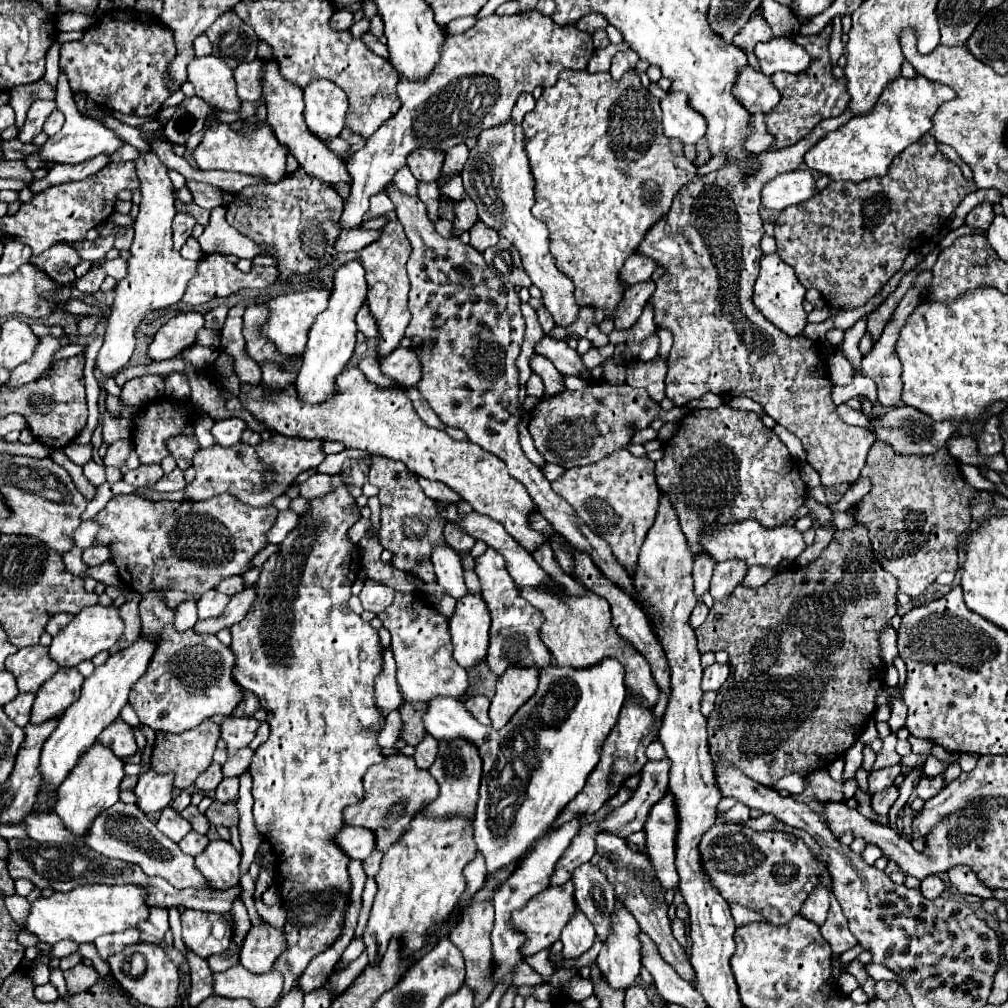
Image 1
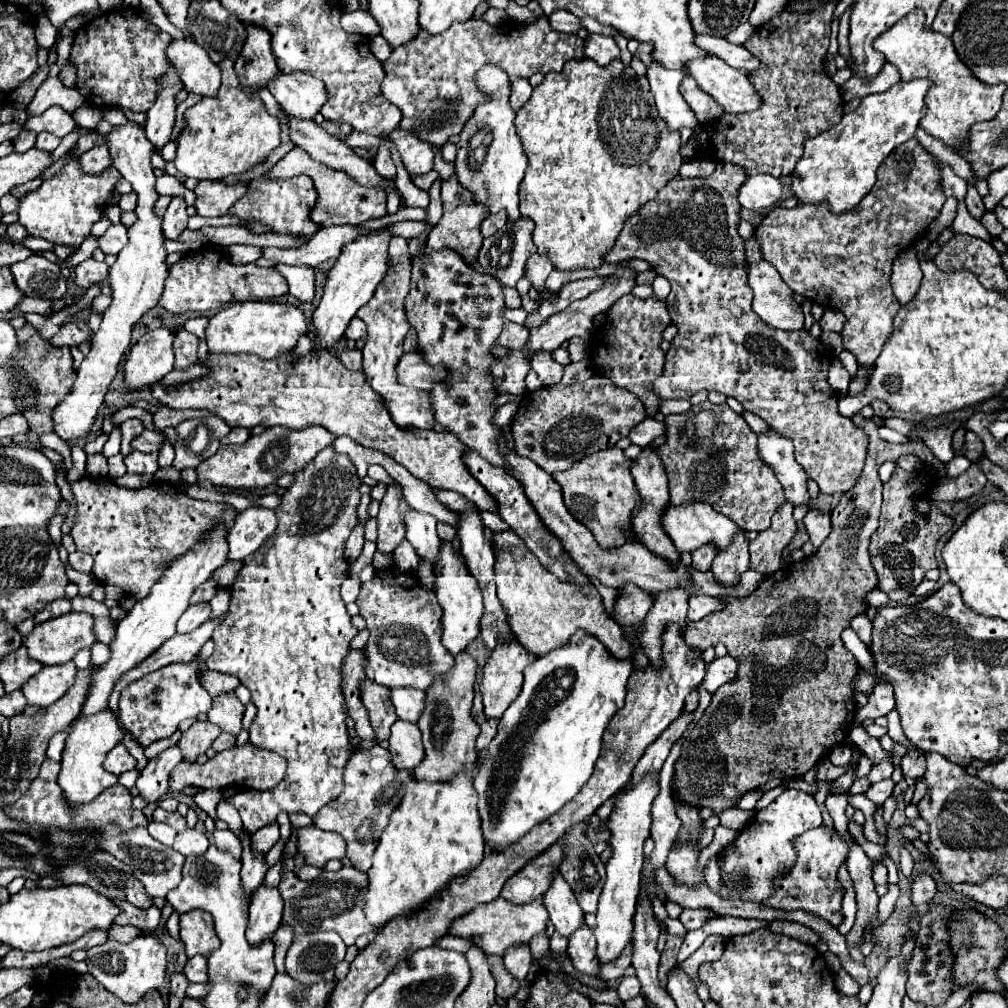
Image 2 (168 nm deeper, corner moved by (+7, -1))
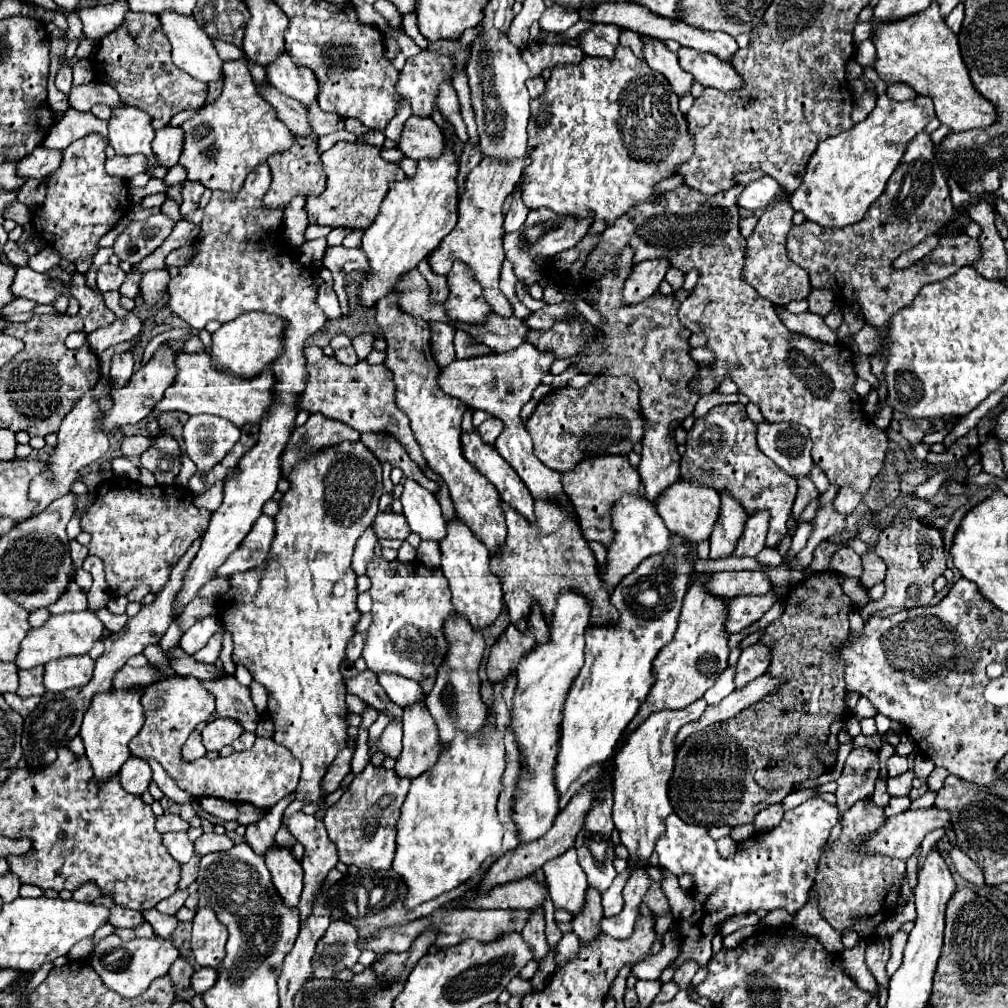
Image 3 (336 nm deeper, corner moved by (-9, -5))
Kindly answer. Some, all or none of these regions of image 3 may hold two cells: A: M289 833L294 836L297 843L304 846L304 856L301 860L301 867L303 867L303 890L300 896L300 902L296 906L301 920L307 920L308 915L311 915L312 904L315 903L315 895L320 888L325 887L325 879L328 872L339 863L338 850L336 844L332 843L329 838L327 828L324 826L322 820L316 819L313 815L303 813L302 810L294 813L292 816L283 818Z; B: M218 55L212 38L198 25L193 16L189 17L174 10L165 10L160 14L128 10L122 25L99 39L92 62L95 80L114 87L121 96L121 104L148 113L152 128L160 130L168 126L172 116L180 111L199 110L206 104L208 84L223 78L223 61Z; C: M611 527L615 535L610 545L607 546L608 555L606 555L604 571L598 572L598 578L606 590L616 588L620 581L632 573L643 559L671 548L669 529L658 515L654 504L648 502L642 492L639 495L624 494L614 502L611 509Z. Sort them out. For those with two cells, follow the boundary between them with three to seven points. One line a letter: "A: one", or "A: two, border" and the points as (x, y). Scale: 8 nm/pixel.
A: one
B: two, border (157, 14), (161, 31), (170, 45), (171, 60), (181, 70), (207, 84)
C: one

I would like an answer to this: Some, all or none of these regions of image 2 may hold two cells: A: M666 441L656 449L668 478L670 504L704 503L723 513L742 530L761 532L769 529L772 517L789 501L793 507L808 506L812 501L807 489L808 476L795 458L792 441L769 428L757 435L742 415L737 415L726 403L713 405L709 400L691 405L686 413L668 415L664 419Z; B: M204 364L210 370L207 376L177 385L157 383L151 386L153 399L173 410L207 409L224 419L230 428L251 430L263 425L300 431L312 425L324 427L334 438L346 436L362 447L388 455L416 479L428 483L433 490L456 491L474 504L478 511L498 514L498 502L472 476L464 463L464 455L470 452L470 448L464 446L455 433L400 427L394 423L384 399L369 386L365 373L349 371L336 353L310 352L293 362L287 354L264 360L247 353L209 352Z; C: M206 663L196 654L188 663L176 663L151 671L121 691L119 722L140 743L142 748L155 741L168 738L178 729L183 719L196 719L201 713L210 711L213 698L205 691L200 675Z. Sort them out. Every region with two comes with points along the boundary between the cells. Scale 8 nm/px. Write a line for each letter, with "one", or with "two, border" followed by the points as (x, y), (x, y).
A: two, border (757, 435), (756, 453), (773, 470), (787, 500)
B: one
C: one

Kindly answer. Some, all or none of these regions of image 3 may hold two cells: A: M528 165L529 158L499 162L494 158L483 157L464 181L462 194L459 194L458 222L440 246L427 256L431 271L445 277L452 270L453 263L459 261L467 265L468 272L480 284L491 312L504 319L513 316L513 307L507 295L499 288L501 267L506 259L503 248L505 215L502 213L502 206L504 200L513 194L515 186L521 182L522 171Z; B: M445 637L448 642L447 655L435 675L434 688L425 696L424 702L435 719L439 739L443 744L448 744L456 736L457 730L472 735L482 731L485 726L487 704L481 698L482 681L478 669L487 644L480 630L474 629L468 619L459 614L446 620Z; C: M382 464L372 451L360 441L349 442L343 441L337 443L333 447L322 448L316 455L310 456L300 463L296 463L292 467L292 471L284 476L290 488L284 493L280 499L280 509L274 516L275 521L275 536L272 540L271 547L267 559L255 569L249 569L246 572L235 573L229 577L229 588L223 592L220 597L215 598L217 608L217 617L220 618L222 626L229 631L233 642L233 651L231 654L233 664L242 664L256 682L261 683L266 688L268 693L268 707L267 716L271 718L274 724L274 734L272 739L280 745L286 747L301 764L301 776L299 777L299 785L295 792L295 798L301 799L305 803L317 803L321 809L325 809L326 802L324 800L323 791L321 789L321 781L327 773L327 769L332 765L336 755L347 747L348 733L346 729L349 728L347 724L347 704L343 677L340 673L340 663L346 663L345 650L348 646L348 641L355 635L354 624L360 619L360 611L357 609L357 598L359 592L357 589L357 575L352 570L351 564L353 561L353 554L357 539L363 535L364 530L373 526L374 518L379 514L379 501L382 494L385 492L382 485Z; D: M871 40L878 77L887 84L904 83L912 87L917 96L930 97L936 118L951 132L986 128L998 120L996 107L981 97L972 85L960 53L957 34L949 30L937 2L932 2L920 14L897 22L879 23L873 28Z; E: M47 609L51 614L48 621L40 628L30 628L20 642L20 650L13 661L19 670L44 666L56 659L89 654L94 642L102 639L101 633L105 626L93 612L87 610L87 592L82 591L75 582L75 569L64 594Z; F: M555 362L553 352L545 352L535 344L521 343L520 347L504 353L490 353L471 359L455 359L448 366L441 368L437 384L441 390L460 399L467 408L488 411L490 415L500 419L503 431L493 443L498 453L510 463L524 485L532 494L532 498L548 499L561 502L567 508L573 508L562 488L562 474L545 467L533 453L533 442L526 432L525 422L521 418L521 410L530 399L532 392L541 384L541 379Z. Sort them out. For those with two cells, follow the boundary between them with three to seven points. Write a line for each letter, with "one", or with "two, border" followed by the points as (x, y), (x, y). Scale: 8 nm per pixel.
A: one
B: one
C: one
D: one
E: two, border (86, 610), (68, 611), (51, 614)
F: one

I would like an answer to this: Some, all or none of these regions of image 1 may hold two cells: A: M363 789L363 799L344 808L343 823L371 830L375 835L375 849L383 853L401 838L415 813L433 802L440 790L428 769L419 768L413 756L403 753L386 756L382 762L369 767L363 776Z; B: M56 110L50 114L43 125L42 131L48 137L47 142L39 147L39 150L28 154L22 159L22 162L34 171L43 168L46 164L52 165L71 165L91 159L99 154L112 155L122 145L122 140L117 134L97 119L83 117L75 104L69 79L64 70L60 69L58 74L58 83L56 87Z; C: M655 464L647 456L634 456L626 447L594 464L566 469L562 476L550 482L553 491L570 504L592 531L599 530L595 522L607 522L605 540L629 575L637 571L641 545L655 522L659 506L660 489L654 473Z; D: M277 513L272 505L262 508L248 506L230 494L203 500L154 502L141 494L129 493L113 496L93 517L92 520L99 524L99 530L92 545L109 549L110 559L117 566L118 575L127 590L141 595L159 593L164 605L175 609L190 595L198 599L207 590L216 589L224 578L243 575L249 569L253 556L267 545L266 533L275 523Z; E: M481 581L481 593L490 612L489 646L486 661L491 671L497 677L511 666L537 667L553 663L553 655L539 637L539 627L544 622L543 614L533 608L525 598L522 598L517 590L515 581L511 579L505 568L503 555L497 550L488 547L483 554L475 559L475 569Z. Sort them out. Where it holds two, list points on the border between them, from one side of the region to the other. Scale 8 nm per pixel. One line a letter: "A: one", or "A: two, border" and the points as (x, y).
A: one
B: two, border (56, 109), (64, 117), (63, 125), (57, 133), (48, 139)
C: one
D: one
E: one

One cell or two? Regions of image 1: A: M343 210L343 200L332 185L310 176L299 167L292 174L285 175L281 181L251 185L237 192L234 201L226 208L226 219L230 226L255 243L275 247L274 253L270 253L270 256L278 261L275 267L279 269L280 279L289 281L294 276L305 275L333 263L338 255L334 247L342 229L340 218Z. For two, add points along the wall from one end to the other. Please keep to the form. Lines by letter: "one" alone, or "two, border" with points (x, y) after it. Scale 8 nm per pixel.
A: one

